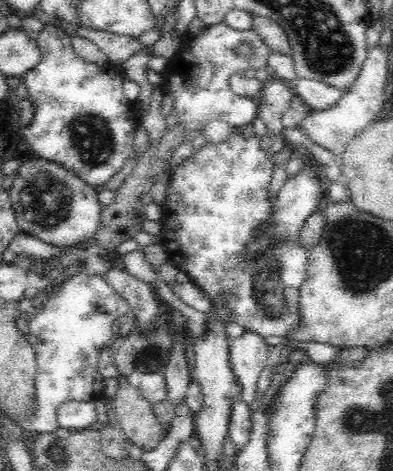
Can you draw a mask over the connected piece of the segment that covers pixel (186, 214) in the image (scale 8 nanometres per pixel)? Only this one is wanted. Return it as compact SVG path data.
M240 131L232 132L218 144L206 141L199 150L179 164L169 178L163 203L161 245L168 261L185 272L202 294L212 303L221 302L229 310L229 318L262 337L288 336L302 324L297 306L299 290L306 278L309 251L298 241L298 235L270 247L258 260L246 259L246 242L250 236L258 236L258 230L266 228L272 220L271 181L274 163L261 147L257 135L247 137Z

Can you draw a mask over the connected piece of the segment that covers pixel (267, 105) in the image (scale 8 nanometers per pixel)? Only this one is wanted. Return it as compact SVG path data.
M275 78L263 84L262 90L256 95L258 103L258 116L270 135L278 135L285 128L281 119L289 108L293 92L287 83Z

